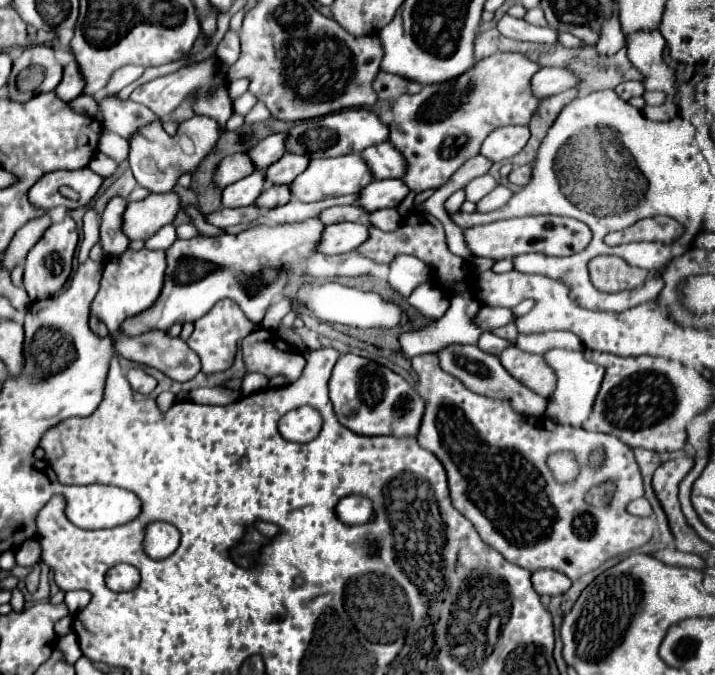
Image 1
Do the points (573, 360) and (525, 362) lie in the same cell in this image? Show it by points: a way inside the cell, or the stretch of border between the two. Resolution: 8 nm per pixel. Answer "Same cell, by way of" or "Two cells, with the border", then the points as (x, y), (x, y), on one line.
Two cells, with the border (543, 355), (544, 361), (553, 369), (553, 372), (556, 374), (557, 377), (557, 385), (554, 394), (547, 400)

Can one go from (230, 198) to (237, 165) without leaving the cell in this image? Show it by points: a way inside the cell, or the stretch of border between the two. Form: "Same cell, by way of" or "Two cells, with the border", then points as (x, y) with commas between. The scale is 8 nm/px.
Two cells, with the border (222, 189), (255, 173), (255, 170)

